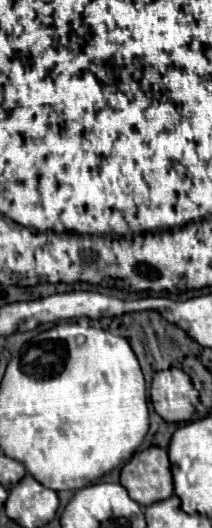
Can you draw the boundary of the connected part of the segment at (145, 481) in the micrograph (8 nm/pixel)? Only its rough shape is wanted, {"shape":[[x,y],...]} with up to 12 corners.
{"shape":[[136,453],[120,471],[128,495],[146,507],[172,495],[168,453]]}

